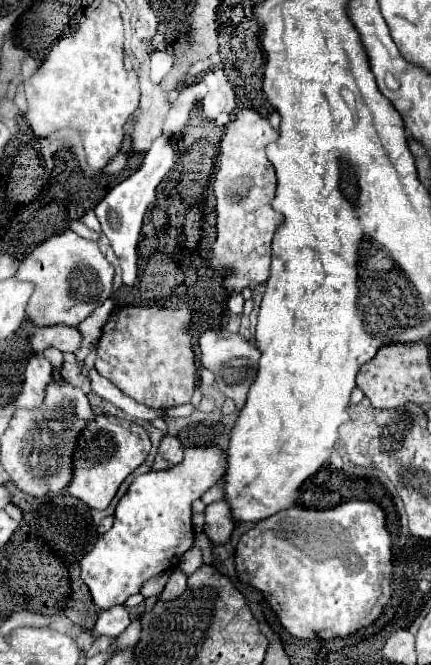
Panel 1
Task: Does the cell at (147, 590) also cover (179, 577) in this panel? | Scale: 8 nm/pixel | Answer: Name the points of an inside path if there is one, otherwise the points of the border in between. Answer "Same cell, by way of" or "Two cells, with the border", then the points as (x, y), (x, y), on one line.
Two cells, with the border (160, 594), (162, 594), (162, 591), (165, 589), (170, 573)

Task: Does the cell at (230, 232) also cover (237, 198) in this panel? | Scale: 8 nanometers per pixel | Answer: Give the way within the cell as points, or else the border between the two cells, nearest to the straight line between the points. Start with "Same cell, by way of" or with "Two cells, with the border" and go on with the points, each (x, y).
Same cell, by way of (222, 219)

